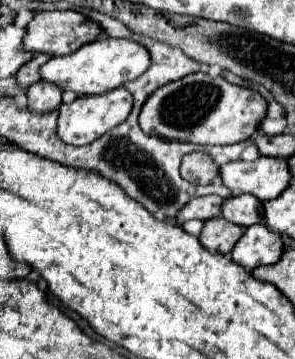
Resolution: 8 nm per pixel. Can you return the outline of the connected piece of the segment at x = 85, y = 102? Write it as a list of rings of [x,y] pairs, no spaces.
[[[116,88],[100,96],[78,96],[72,104],[62,104],[60,106],[60,116],[58,116],[58,136],[72,146],[86,146],[100,138],[104,132],[110,128],[122,124],[130,110],[132,110],[132,94],[126,88]]]

